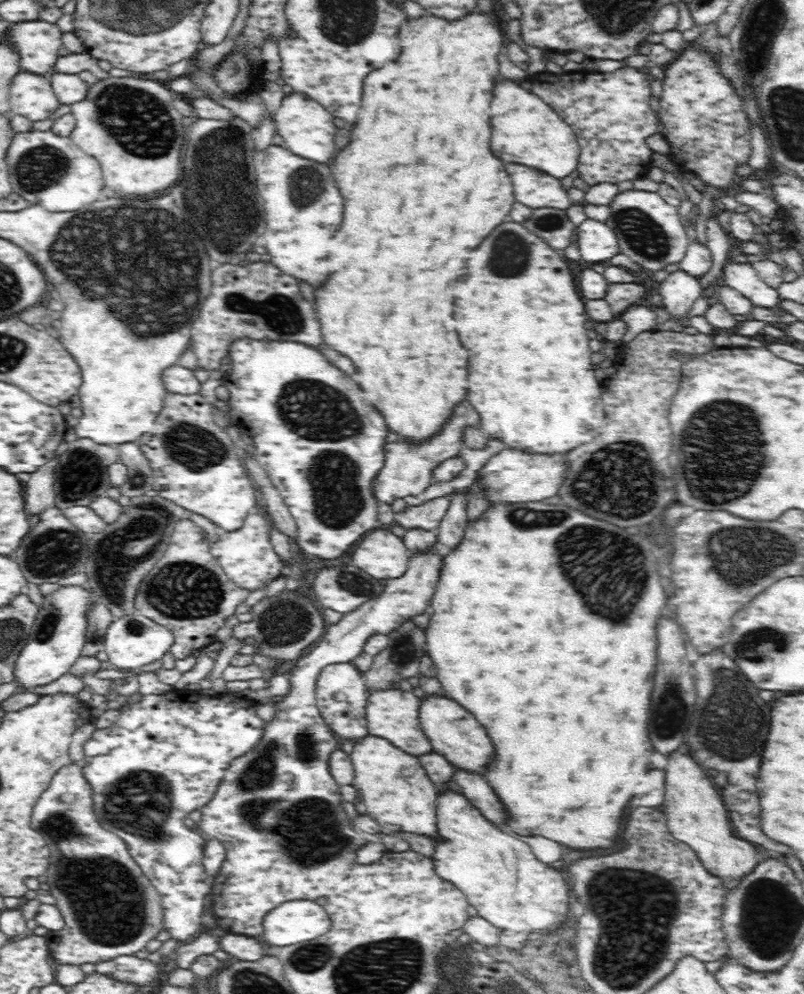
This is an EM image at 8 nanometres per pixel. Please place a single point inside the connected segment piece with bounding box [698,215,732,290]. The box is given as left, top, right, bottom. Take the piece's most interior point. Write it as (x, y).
(717, 241)

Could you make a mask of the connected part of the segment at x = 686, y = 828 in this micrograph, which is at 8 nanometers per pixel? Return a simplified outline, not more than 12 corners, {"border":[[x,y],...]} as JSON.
{"border":[[690,756],[666,764],[675,839],[722,880],[740,881],[761,848],[730,828],[721,793]]}

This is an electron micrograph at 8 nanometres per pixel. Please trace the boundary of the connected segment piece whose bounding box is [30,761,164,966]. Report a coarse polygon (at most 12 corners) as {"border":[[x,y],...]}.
{"border":[[81,763],[30,827],[63,928],[57,965],[133,955],[164,930],[159,893],[102,830]]}

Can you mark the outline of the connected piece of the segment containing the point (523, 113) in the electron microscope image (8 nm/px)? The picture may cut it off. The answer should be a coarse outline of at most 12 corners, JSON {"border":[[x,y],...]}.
{"border":[[500,80],[490,142],[502,160],[560,180],[577,133],[539,96]]}

